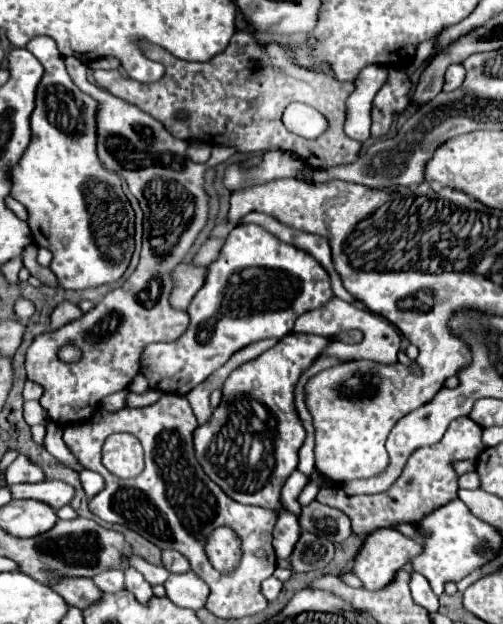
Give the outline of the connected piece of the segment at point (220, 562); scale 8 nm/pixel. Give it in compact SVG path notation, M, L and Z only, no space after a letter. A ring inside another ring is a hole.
M219 528L207 542L207 554L217 570L233 570L239 562L239 538L235 538L233 530Z

